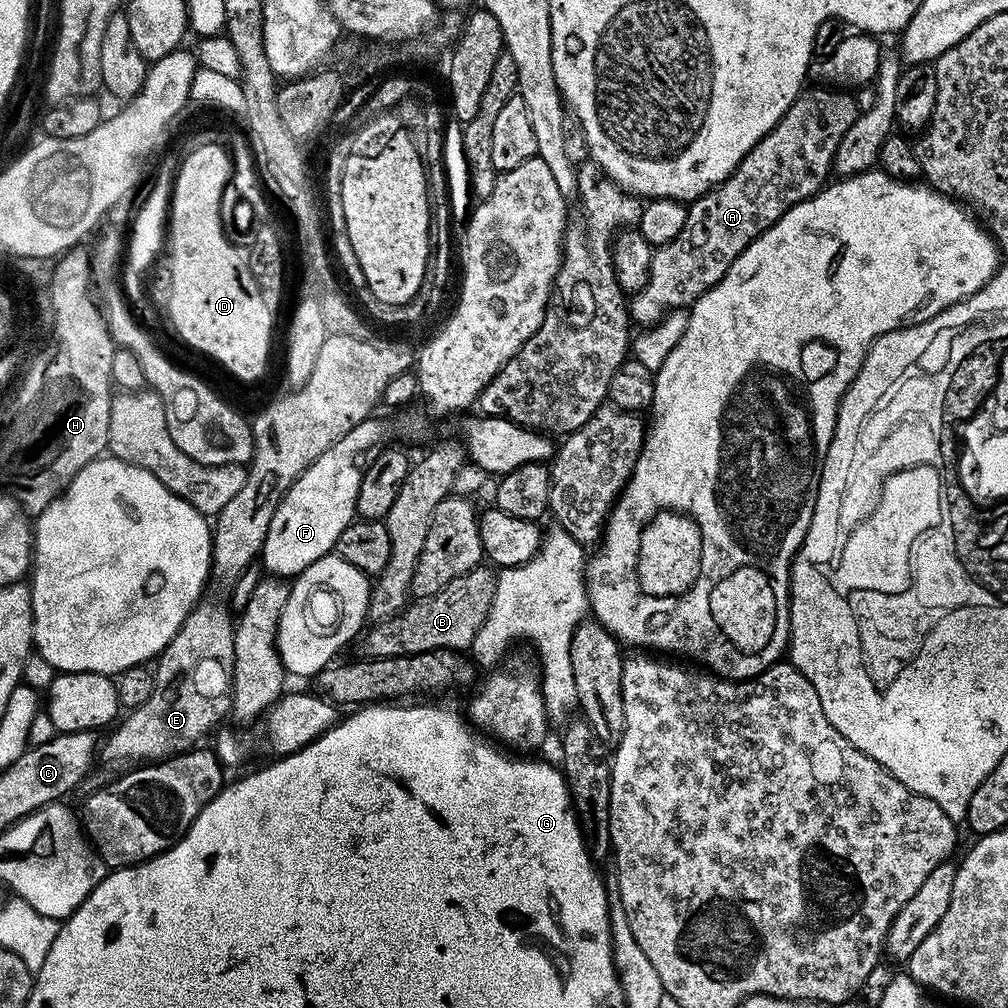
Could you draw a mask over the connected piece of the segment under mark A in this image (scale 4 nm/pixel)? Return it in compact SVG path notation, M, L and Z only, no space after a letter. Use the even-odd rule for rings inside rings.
M812 86L801 91L794 103L788 107L784 117L749 150L746 158L732 171L717 188L711 188L705 196L700 196L687 205L686 226L674 238L674 242L663 244L652 253L648 281L640 292L630 300L630 320L636 326L657 324L662 317L673 310L684 310L695 304L706 290L710 290L727 274L730 266L750 246L750 242L758 239L763 232L770 230L786 210L798 206L798 202L815 196L821 188L829 183L833 171L834 154L838 150L838 142L854 126L858 115L855 95L848 90L837 90L832 86Z

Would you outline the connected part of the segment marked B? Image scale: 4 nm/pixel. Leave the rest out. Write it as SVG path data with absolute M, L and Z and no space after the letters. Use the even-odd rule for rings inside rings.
M491 567L471 568L466 574L454 578L433 596L425 596L409 603L398 615L389 620L373 623L363 637L364 648L372 658L398 658L439 648L468 650L475 635L481 630L494 602L497 573Z

